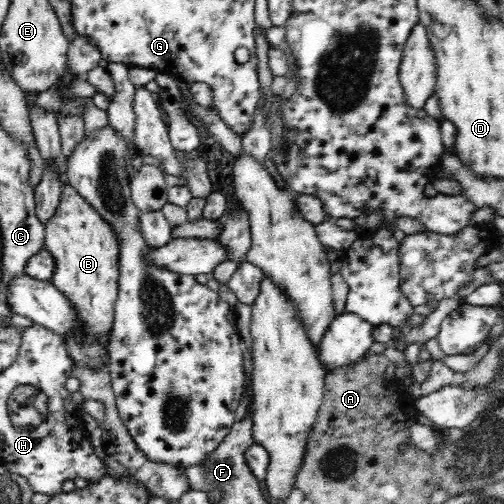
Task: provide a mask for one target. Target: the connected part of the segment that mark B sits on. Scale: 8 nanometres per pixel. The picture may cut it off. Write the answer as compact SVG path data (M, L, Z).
M70 182L63 185L56 212L45 225L46 249L56 259L52 284L59 288L82 315L89 332L104 334L113 328L119 295L120 243L114 227L76 192Z

